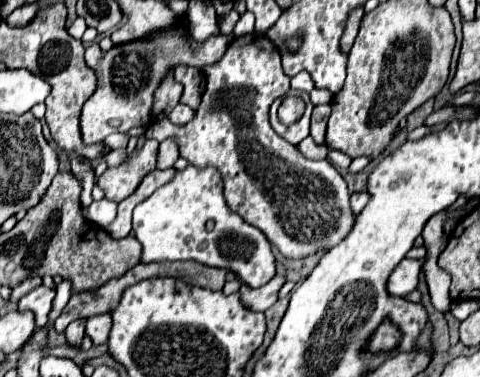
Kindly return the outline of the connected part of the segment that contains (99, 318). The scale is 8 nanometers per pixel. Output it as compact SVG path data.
M109 313L89 317L87 323L85 323L85 335L91 337L93 345L103 345L107 341L107 333L109 331L111 331L111 317L109 317Z

